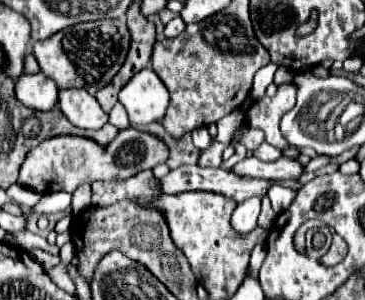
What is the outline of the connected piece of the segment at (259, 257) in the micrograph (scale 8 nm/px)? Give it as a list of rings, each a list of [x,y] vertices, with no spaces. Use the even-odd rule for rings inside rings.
[[[257,244],[253,248],[253,254],[251,254],[251,274],[259,274],[259,268],[263,264],[263,258],[265,258],[265,246],[263,244]]]

